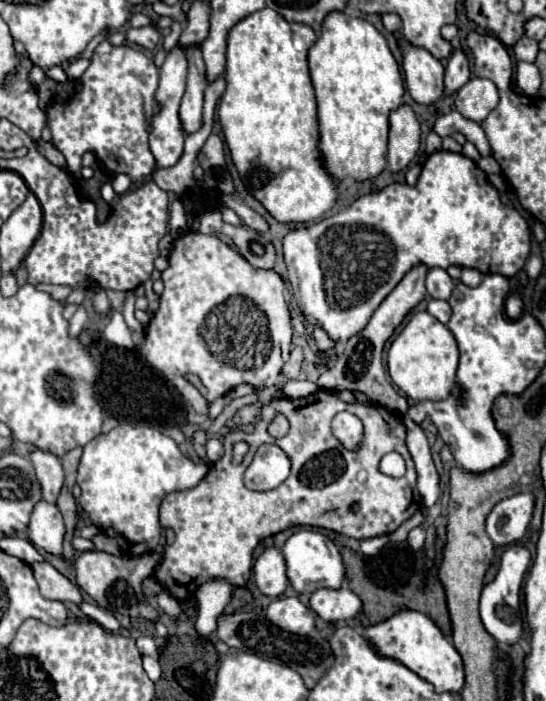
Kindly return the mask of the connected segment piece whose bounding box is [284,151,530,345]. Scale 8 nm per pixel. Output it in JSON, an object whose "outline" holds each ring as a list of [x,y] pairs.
{"outline":[[[436,151],[428,157],[416,187],[410,187],[406,183],[392,183],[380,193],[360,197],[344,211],[326,217],[306,229],[290,231],[284,237],[284,261],[288,267],[288,277],[296,303],[302,315],[312,325],[322,327],[336,345],[344,345],[352,335],[360,333],[366,327],[376,307],[416,263],[424,263],[428,269],[436,265],[442,269],[458,265],[472,267],[482,273],[516,277],[522,275],[528,253],[530,229],[524,217],[516,209],[504,207],[500,203],[498,191],[492,187],[484,171],[480,171],[472,159],[450,151]]]}

